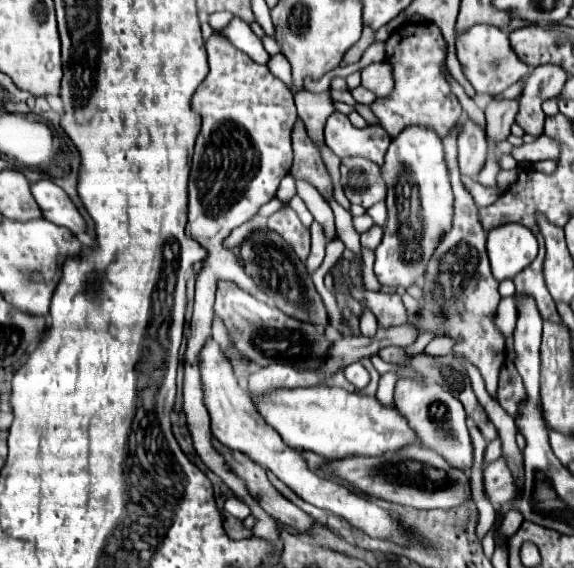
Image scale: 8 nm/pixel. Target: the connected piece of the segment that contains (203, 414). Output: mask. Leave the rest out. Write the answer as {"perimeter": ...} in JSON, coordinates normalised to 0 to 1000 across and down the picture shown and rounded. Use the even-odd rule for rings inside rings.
{"perimeter":[[[371,58],[361,72],[364,97],[364,129],[357,143],[336,164],[336,195],[350,202],[350,231],[340,252],[340,269],[333,280],[329,305],[329,393],[326,417],[350,428],[364,438],[361,463],[343,484],[340,502],[340,548],[333,562],[333,590],[326,597],[326,636],[322,636],[322,671],[319,671],[319,717],[326,731],[326,748],[336,766],[340,790],[350,812],[378,833],[392,854],[399,854],[409,871],[437,893],[437,907],[448,910],[448,924],[441,942],[451,949],[476,952],[490,970],[490,949],[483,949],[483,921],[469,910],[455,889],[430,868],[427,854],[420,854],[416,840],[402,833],[385,801],[368,783],[368,745],[364,727],[354,713],[354,685],[350,660],[343,650],[343,621],[357,607],[357,597],[368,593],[368,565],[373,560],[373,533],[378,495],[395,491],[427,509],[430,516],[444,516],[448,502],[437,488],[427,484],[413,449],[392,438],[385,428],[402,410],[402,403],[434,389],[455,361],[479,347],[479,336],[490,315],[503,305],[510,266],[507,266],[507,231],[517,210],[510,167],[497,153],[497,146],[472,132],[465,114],[451,114],[434,104],[423,90],[399,79],[392,65]]]}

